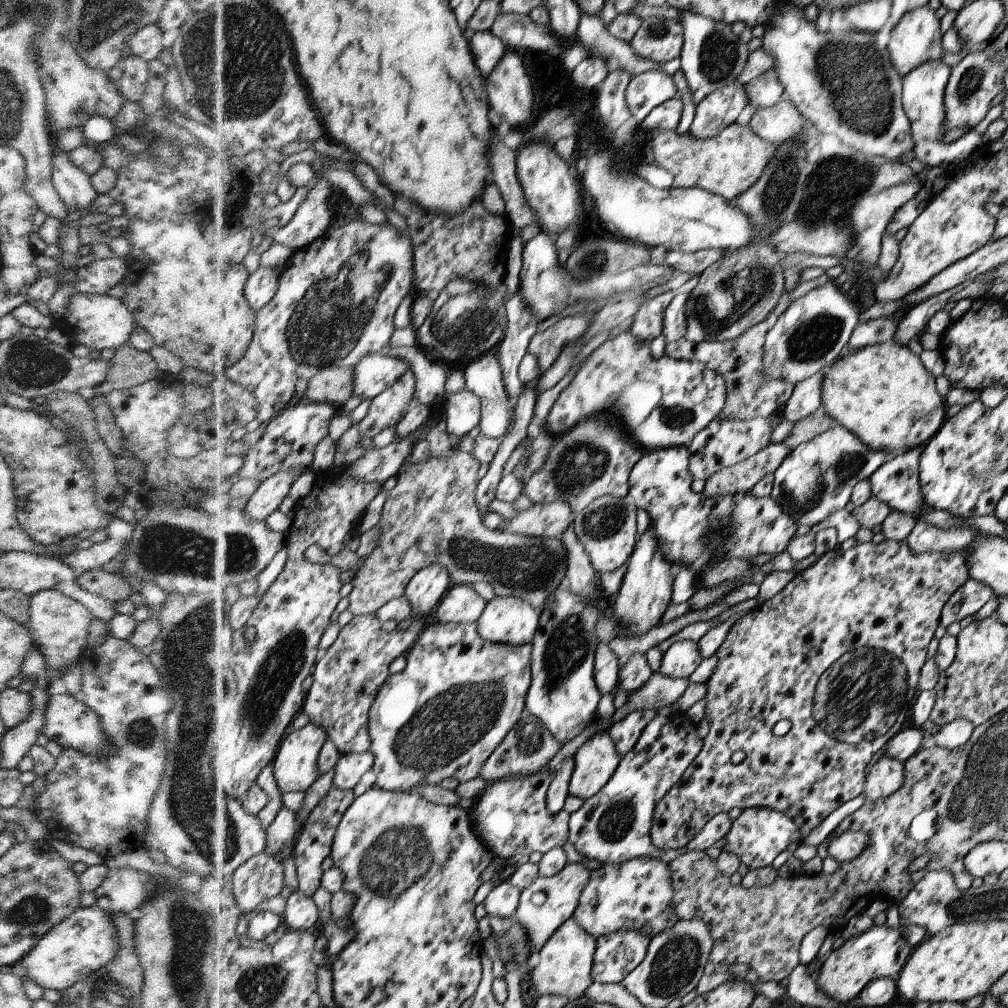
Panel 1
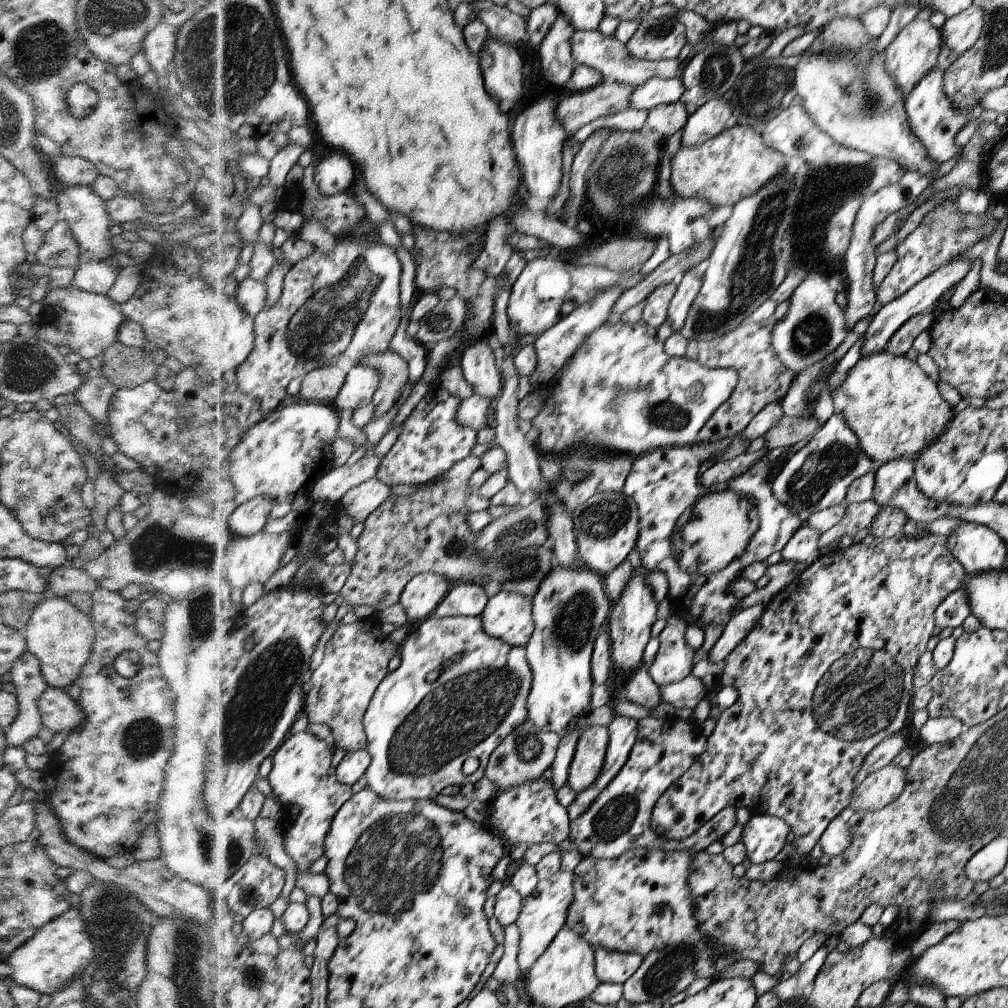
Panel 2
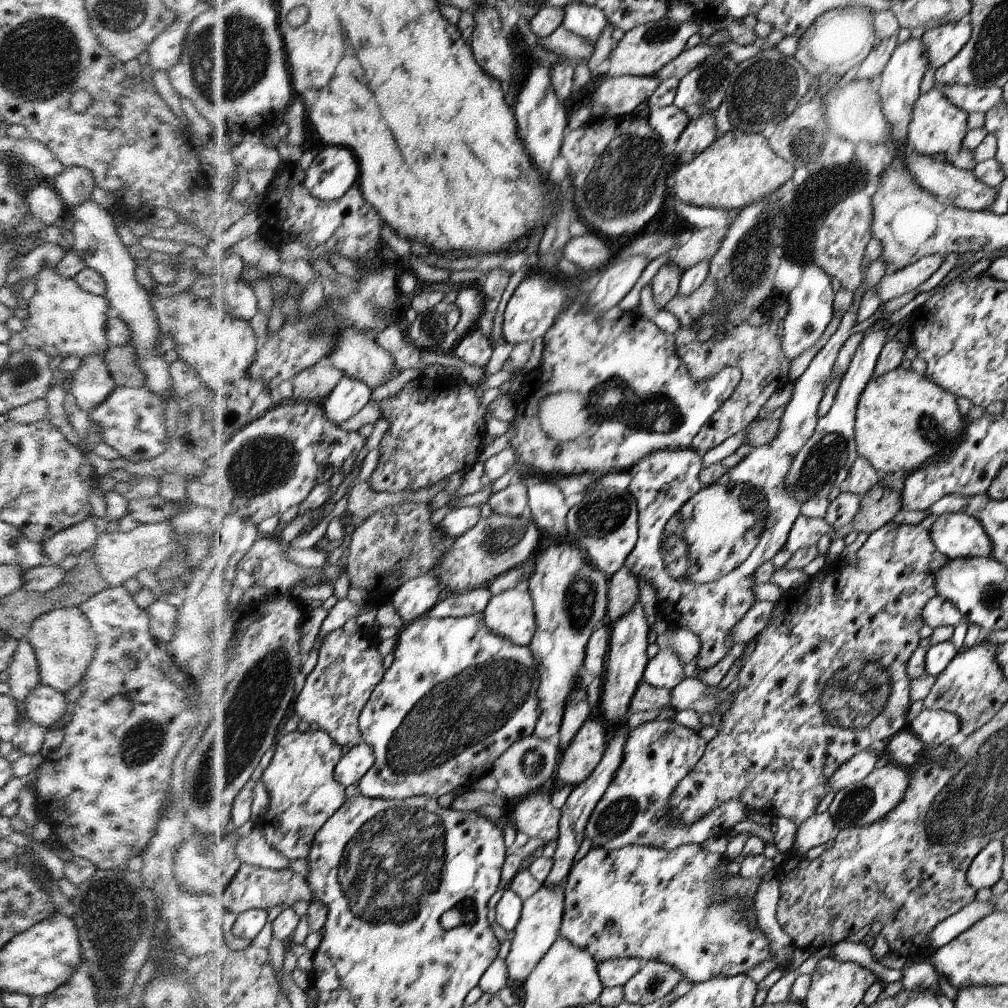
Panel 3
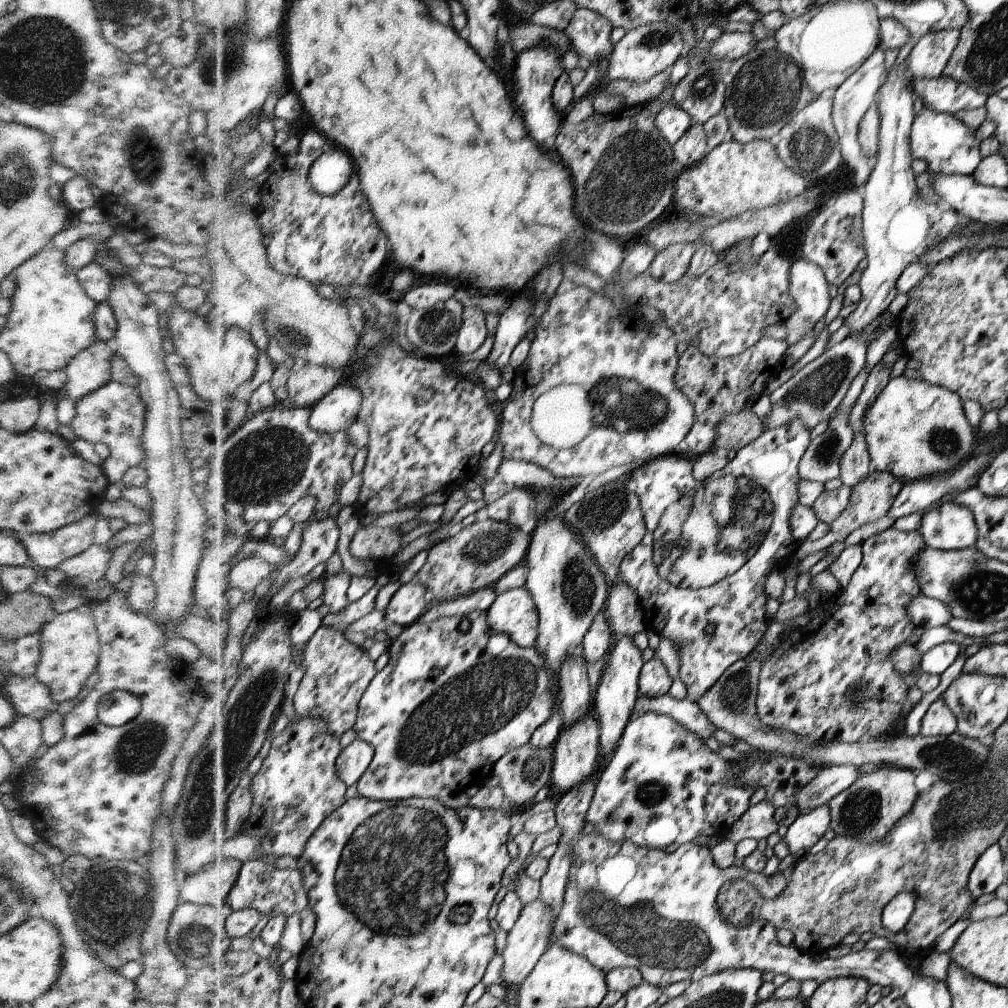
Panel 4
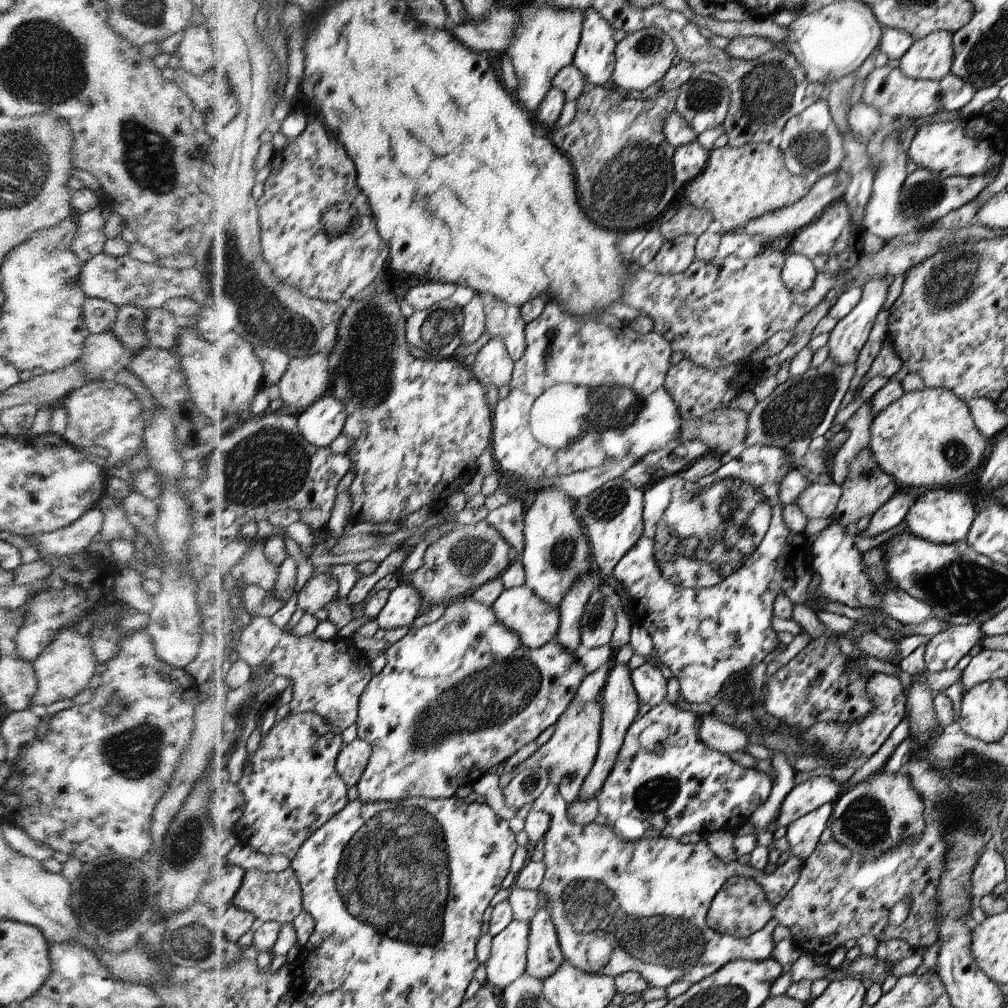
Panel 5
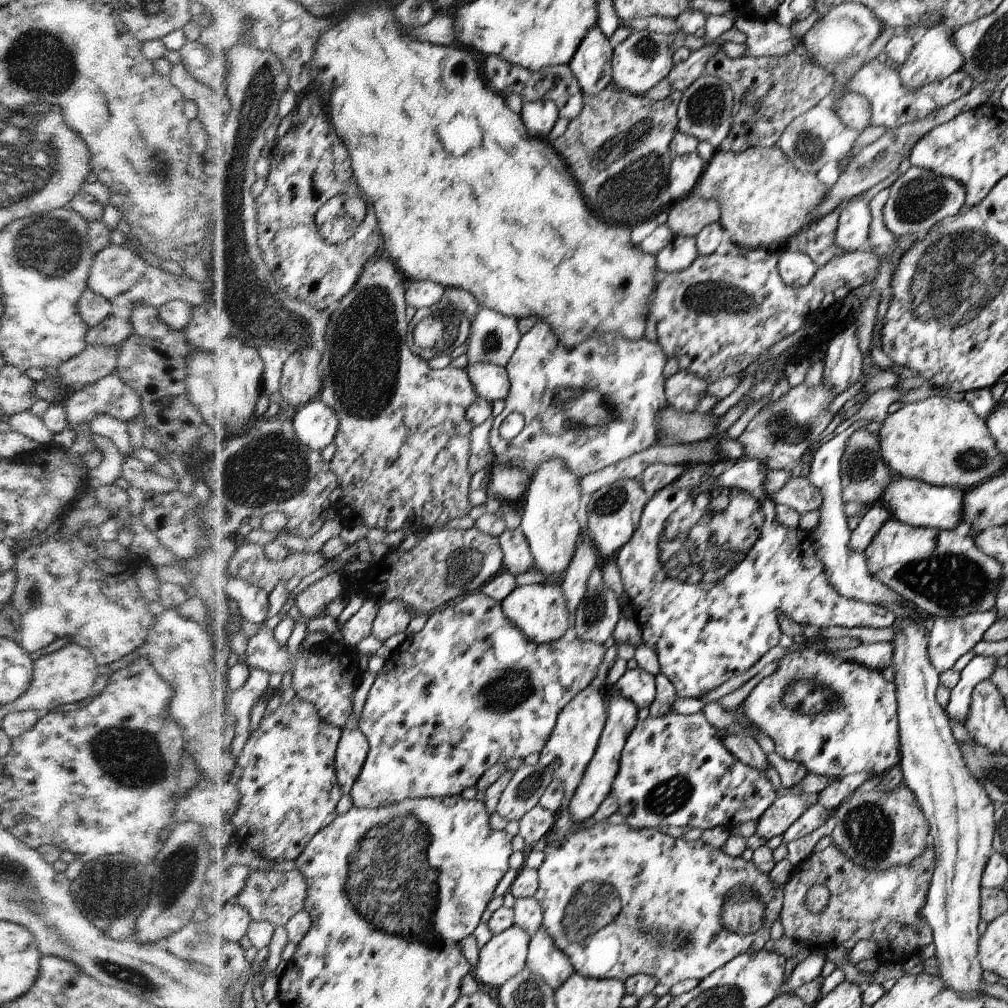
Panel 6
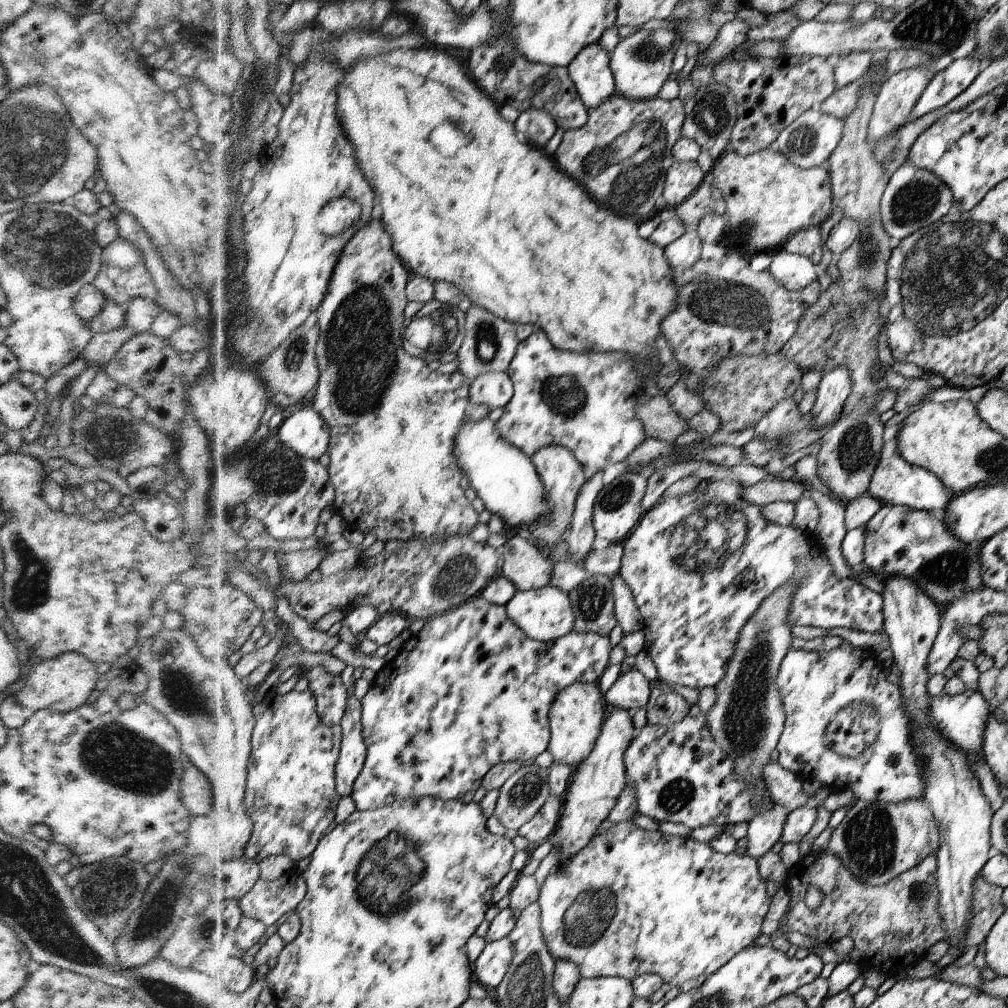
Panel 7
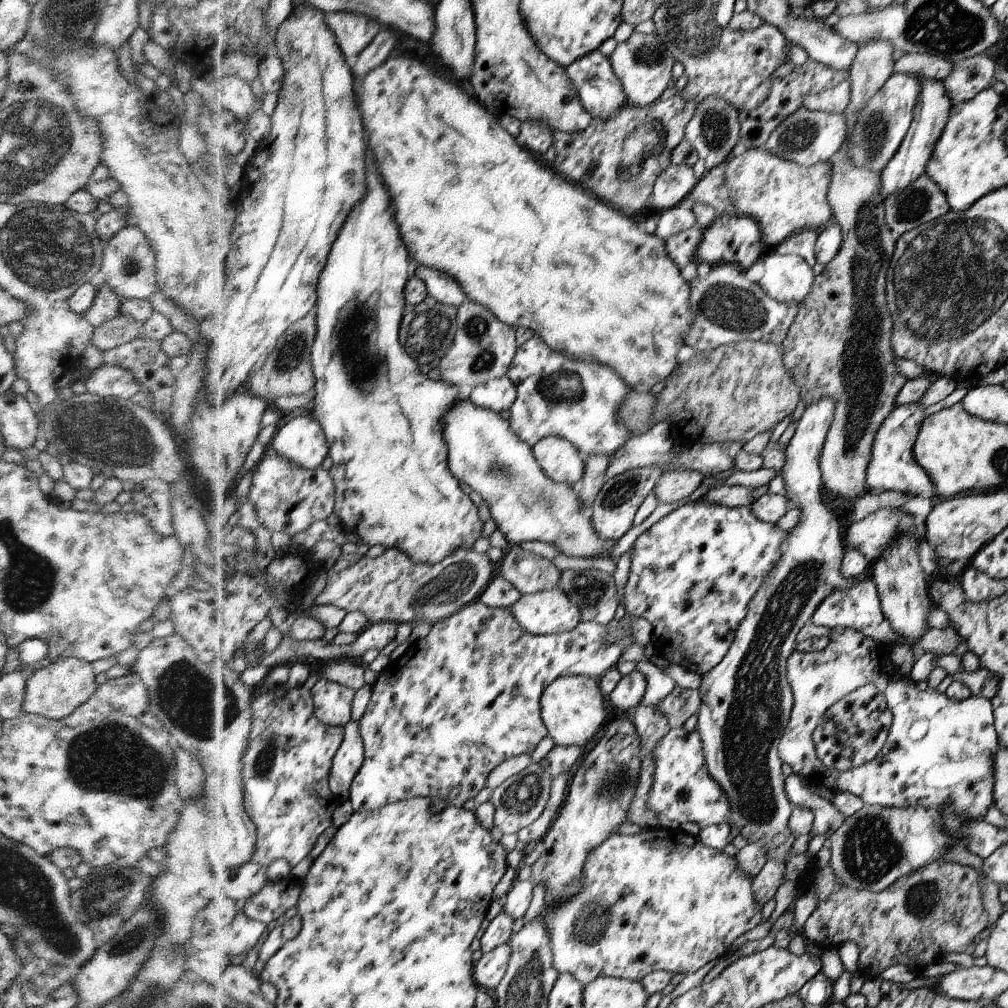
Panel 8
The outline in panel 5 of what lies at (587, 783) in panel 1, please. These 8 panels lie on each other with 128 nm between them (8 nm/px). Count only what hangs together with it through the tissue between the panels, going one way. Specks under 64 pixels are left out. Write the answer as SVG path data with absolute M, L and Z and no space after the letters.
M598 702L571 704L561 719L557 721L552 738L523 763L523 766L533 765L534 767L548 768L550 777L564 798L566 806L574 804L579 799L581 788L593 770L592 764L599 752L598 740L601 740L602 716Z

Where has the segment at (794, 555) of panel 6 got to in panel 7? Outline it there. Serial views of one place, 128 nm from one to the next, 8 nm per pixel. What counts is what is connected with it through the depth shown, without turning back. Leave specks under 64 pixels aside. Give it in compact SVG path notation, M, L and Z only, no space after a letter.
M736 480L710 481L707 487L697 492L699 488L676 498L666 498L659 504L656 504L651 510L648 510L640 523L634 528L633 533L623 544L623 556L619 576L623 582L630 588L634 603L638 608L643 619L643 632L645 635L645 650L650 654L650 658L656 666L658 679L671 684L682 685L691 689L714 688L726 676L726 668L730 666L734 655L737 654L737 647L741 640L742 631L749 624L749 620L757 612L758 608L766 599L774 594L782 586L794 584L794 596L790 600L789 623L792 626L804 626L814 628L848 628L860 632L878 632L884 630L884 598L864 586L858 584L857 580L849 578L838 578L833 572L832 565L822 551L815 550L815 542L812 540L811 532L806 532L792 528L773 524L765 518L763 507L758 504L750 504L744 500L744 486Z

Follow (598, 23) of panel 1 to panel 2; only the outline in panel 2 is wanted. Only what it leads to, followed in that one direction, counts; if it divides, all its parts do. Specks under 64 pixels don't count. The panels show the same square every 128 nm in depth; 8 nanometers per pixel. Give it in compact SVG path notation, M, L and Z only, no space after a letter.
M576 30L573 36L573 56L576 66L590 66L597 69L598 72L602 72L603 79L608 78L612 82L634 87L644 84L646 80L650 80L654 76L658 76L658 78L677 78L683 74L682 61L679 59L650 61L635 58L626 48L626 44L622 44L616 36L604 36L598 30Z

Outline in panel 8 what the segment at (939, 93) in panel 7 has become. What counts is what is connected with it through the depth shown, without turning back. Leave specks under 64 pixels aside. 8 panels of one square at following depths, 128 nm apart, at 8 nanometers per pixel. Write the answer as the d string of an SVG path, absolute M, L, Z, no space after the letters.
M982 53L967 58L962 64L954 65L950 76L942 82L953 104L969 101L995 82L994 72L998 62L990 55Z

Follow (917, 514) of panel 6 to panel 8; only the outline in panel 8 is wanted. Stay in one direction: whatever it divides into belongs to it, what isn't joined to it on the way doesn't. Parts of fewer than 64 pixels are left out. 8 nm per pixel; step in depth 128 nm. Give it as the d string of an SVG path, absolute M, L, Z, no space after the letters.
M911 402L898 405L886 418L876 434L868 466L868 489L875 492L900 491L936 501L934 485L928 473L916 462L913 453L920 427L927 417L922 403Z

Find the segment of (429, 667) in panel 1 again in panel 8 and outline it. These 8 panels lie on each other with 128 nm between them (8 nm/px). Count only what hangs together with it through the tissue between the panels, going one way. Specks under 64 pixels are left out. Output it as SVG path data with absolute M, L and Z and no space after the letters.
M474 601L472 604L467 604L462 607L460 612L457 612L449 619L435 624L430 634L409 644L405 655L398 660L390 662L384 671L378 676L378 679L372 686L372 699L368 706L367 712L362 719L361 731L365 740L366 758L364 766L358 773L356 780L351 788L351 804L354 812L377 811L379 808L385 807L390 803L397 803L401 800L408 800L414 797L430 797L436 800L437 798L447 798L452 805L462 807L470 798L474 798L482 788L485 787L488 774L502 764L507 758L518 756L522 753L534 751L536 745L544 736L548 734L548 726L545 724L544 718L541 716L542 699L546 688L550 687L553 680L561 678L561 676L570 675L588 675L588 676L603 676L608 670L616 668L618 660L622 658L622 654L635 643L633 637L631 623L631 615L625 614L616 620L613 618L609 623L600 624L598 621L582 621L576 628L571 631L553 635L535 635L529 633L521 627L521 623L517 617L513 615L510 608L492 608L486 606L483 602Z

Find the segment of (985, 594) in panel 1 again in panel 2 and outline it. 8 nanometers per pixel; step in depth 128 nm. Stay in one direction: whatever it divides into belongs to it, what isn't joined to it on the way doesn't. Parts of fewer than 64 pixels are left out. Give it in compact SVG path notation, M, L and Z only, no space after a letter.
M962 586L959 590L952 592L936 608L934 612L934 621L936 629L941 630L945 627L956 627L961 620L970 615L970 602L968 602L968 590Z

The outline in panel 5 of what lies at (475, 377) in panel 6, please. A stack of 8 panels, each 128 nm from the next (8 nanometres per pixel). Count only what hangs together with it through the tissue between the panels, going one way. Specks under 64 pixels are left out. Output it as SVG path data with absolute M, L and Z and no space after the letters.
M492 338L483 348L478 349L471 369L473 376L486 387L496 386L498 389L508 385L513 374L513 361L506 352L502 338Z

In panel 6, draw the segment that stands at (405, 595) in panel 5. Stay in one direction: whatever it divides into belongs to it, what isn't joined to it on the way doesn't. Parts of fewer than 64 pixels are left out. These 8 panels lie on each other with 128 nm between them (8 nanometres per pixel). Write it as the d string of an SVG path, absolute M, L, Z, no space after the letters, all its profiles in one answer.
M404 600L386 602L376 618L374 635L382 642L390 640L396 634L406 632L416 615Z

